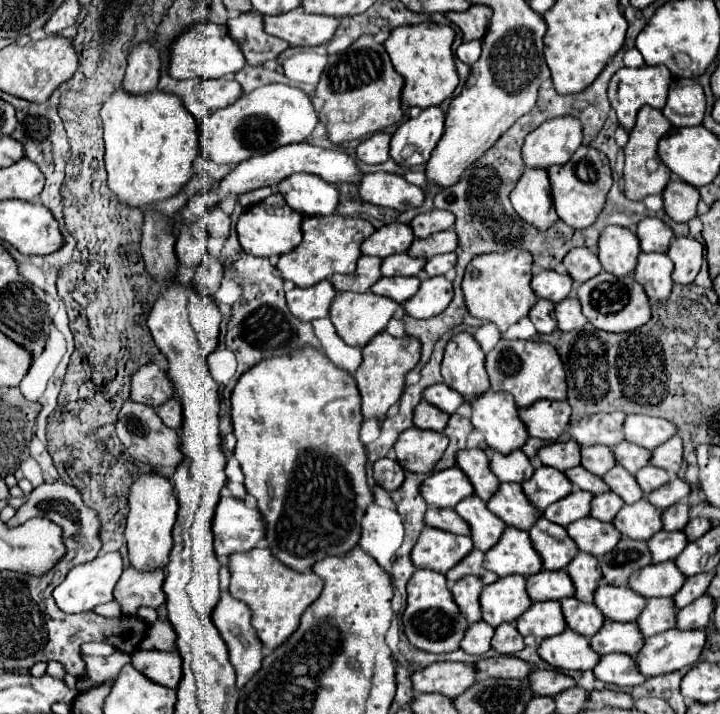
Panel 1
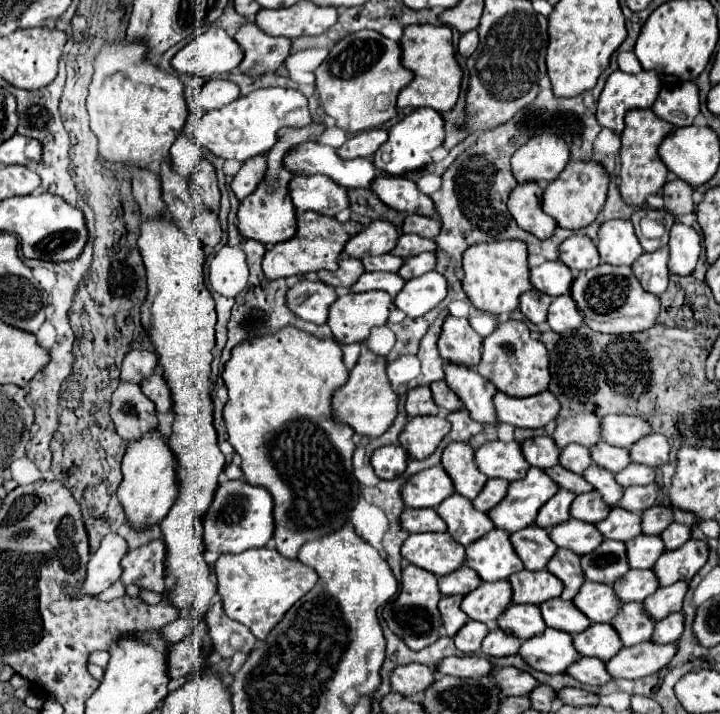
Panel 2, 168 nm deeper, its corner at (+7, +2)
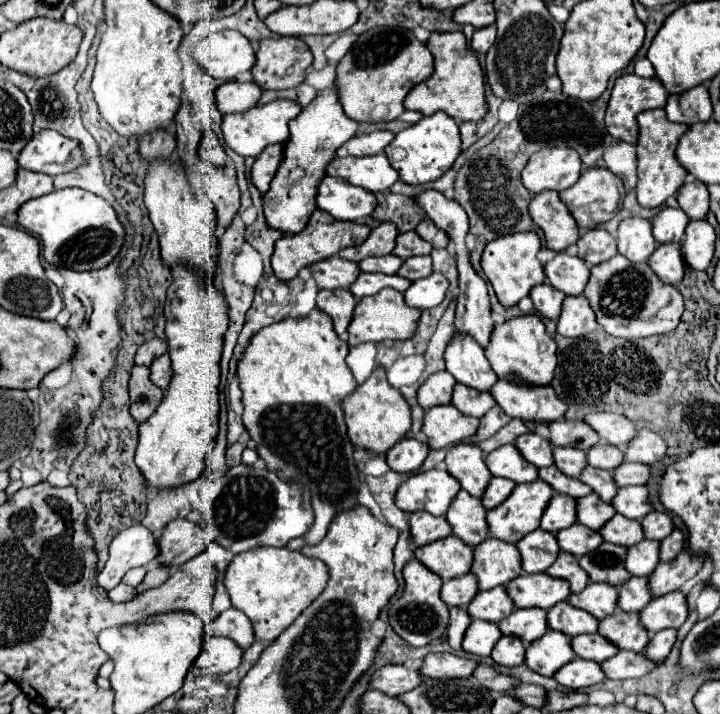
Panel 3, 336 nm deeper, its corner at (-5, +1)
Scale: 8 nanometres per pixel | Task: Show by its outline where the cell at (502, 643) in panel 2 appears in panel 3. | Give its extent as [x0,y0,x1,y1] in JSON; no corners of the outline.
[492,637,524,667]

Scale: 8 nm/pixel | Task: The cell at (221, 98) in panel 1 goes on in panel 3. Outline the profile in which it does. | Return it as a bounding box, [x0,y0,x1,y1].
[216,81,262,115]

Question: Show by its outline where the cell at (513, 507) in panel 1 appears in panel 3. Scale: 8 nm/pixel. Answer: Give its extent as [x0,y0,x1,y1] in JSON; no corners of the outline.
[480,477,516,509]

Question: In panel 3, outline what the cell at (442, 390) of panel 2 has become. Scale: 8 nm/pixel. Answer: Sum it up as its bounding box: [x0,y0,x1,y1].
[452,383,496,417]

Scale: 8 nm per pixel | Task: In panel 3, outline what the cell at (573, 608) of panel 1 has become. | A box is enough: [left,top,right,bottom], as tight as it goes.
[546,601,598,637]

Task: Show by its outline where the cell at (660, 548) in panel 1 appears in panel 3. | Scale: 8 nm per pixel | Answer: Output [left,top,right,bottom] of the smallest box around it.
[626,539,660,577]

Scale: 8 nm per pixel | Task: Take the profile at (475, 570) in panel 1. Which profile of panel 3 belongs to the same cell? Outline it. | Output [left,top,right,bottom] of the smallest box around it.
[440,573,478,607]

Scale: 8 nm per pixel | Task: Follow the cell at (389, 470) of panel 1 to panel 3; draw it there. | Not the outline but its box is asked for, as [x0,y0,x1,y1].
[386,437,430,473]

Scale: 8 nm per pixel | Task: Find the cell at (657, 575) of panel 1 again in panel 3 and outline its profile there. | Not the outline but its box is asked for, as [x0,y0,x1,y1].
[618,577,652,613]

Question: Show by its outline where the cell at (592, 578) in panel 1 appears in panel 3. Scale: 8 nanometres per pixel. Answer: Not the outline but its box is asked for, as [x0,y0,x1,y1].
[546,551,590,593]

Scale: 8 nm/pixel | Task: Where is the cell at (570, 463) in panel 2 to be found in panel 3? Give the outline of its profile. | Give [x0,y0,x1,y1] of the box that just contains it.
[554,447,586,477]

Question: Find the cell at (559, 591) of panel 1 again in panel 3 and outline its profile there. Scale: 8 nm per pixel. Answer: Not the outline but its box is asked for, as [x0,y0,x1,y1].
[506,573,570,609]

